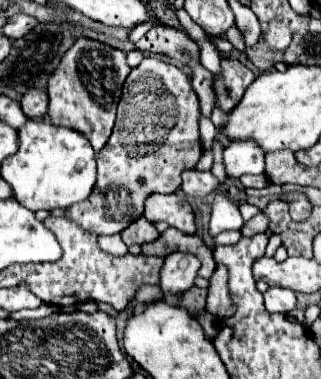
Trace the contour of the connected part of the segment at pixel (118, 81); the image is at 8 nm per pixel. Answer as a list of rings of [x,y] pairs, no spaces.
[[[78,37],[60,59],[58,69],[54,69],[52,77],[48,77],[48,117],[52,125],[86,133],[92,147],[100,151],[112,133],[116,105],[128,73],[130,65],[122,49],[114,49],[96,39]]]

